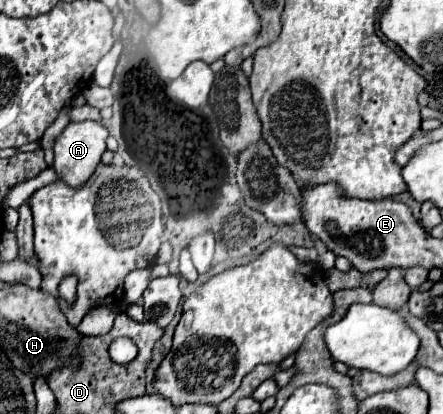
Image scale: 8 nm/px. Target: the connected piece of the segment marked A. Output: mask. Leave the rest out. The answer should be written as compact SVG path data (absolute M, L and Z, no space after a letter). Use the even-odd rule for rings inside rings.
M71 121L53 143L55 173L59 175L59 179L63 179L67 185L73 187L83 185L93 175L95 167L101 163L101 155L105 151L105 139L107 139L107 129L97 121L81 121L81 123Z

